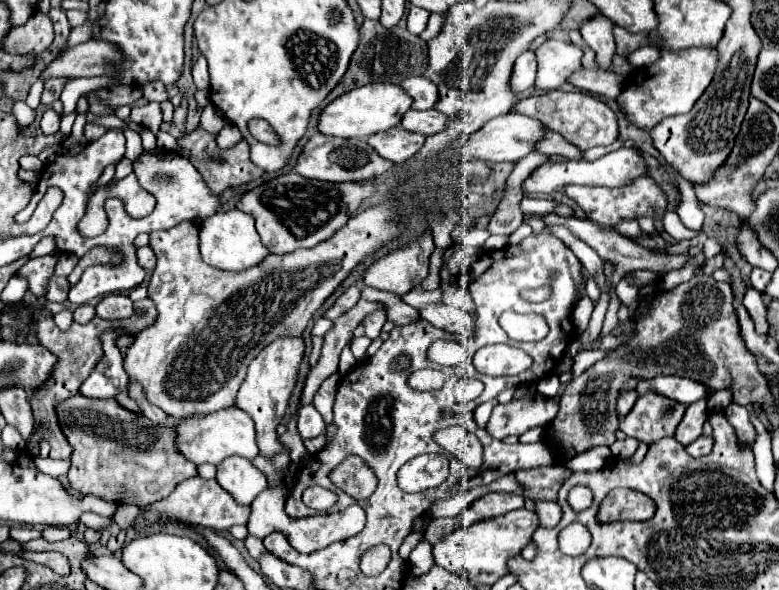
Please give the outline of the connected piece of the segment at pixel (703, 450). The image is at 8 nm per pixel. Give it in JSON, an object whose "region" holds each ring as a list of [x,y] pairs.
{"region":[[[699,436],[695,442],[691,442],[685,450],[687,450],[687,454],[691,454],[691,456],[705,456],[705,454],[709,454],[711,452],[711,448],[713,448],[713,438],[711,436]]]}

